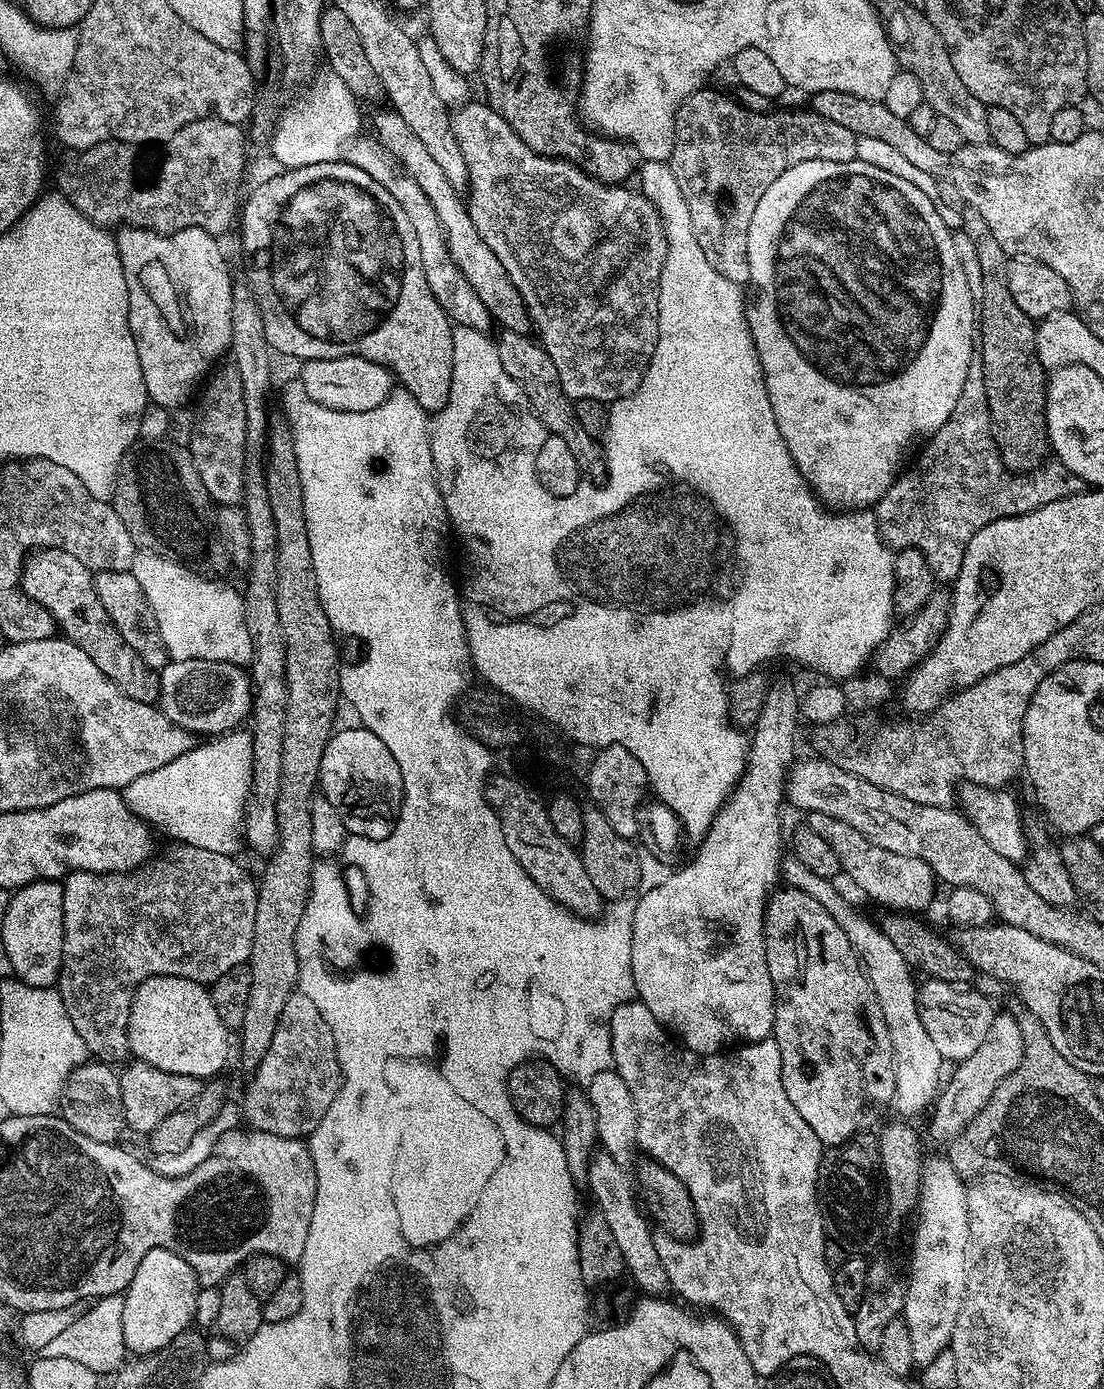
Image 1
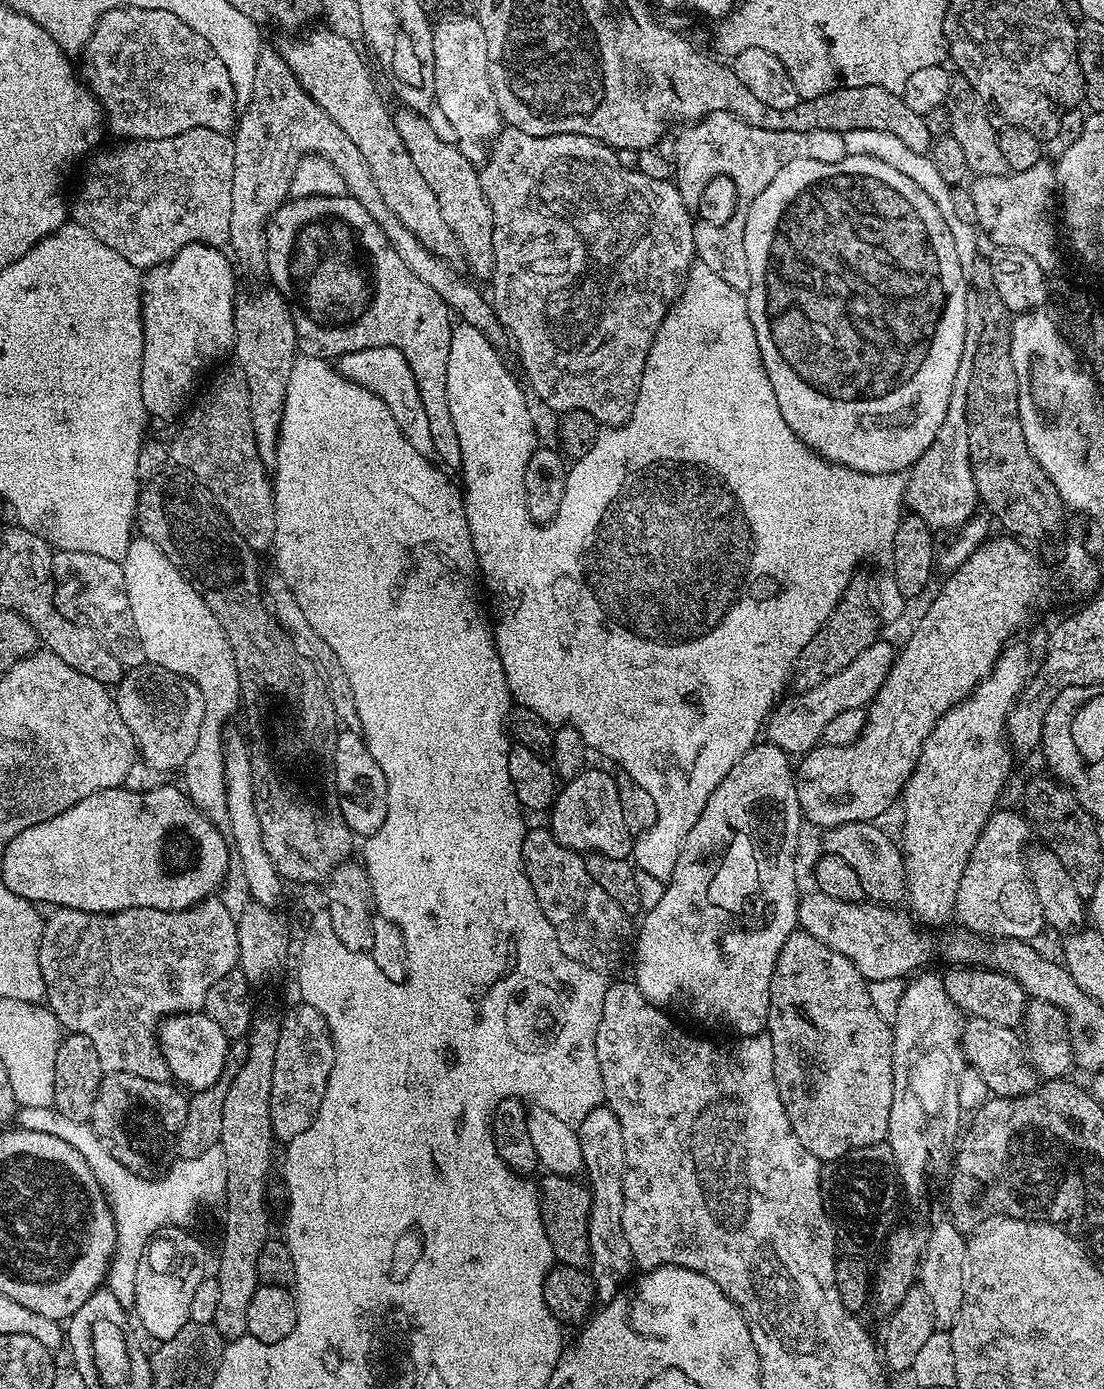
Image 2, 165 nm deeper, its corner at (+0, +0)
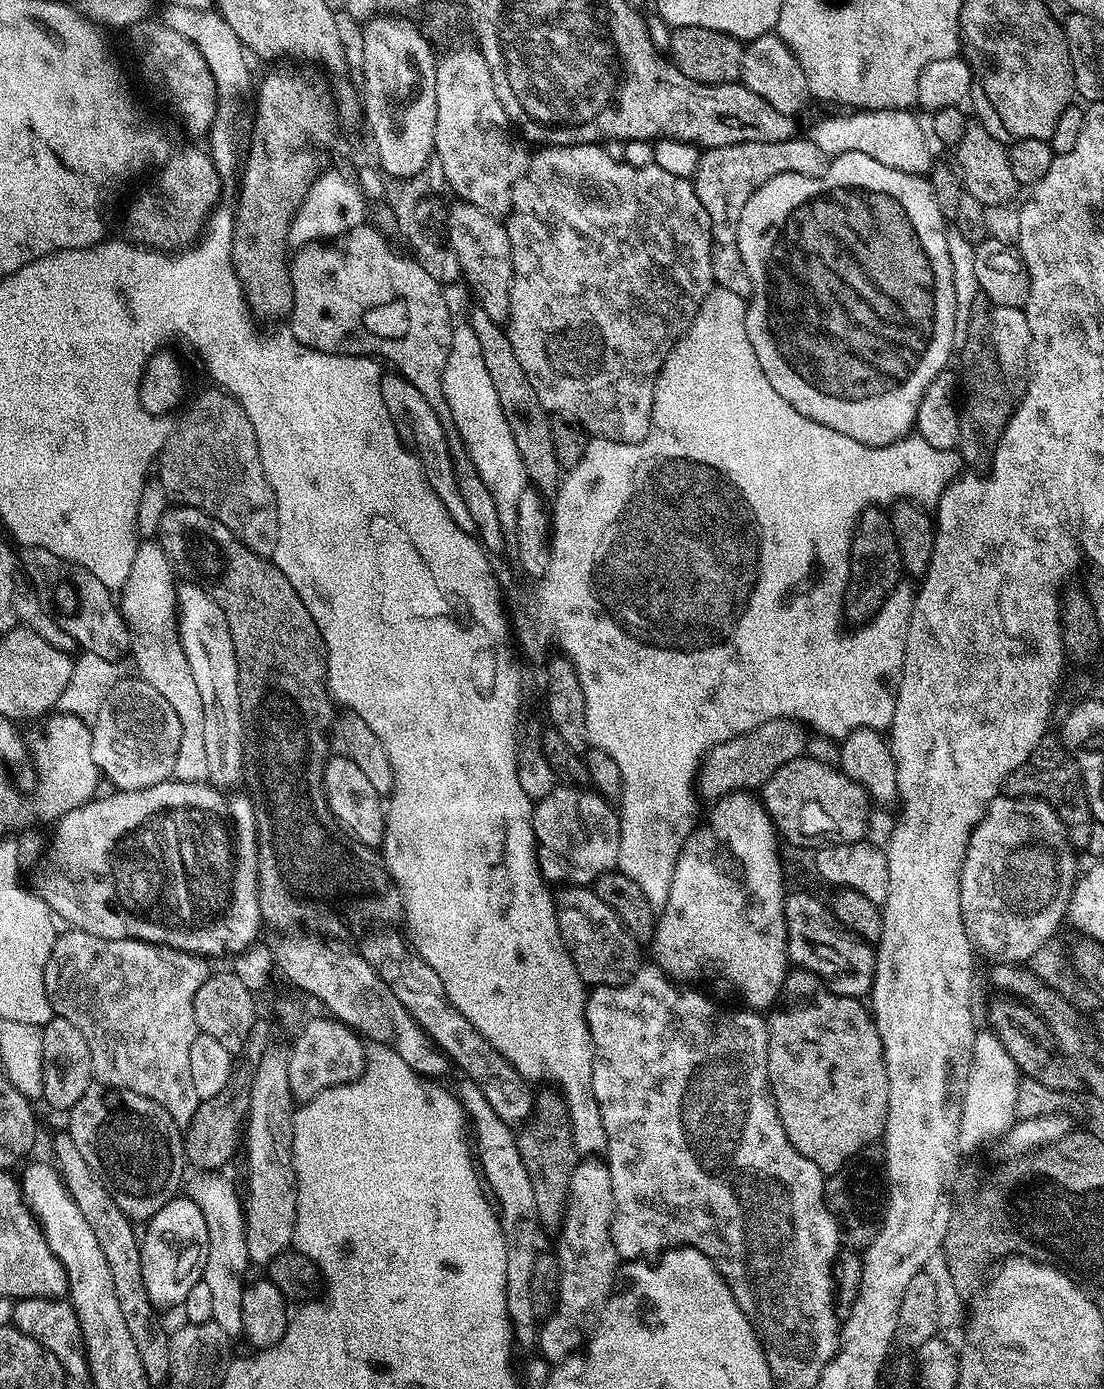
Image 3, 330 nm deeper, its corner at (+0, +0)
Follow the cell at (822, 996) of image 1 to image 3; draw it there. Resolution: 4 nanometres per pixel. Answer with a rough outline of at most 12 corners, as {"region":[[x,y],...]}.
{"region":[[807,968],[768,1021],[786,1138],[825,1174],[883,1137],[875,1019]]}

